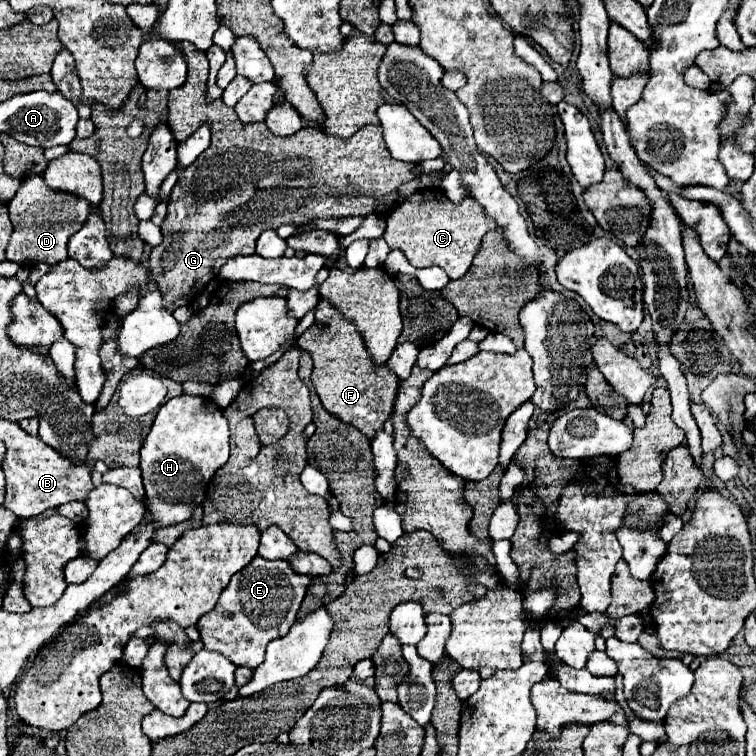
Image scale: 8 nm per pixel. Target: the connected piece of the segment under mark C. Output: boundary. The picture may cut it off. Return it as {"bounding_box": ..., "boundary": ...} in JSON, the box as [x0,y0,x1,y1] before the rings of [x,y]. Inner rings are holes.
{"bounding_box":[383,196,493,280],"boundary":[[[445,196],[435,200],[407,198],[397,210],[387,216],[387,230],[383,238],[387,240],[389,248],[403,250],[415,268],[439,266],[451,280],[457,280],[469,270],[483,234],[493,228],[493,220],[481,214],[481,206],[471,198],[461,200],[459,204],[451,202]]]}

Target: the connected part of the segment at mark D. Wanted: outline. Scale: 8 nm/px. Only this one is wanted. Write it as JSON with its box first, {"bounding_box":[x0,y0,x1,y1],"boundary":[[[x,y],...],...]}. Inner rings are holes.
{"bounding_box":[7,176,91,266],"boundary":[[[29,176],[21,182],[15,198],[7,204],[9,206],[9,218],[13,224],[13,234],[7,246],[7,260],[17,262],[19,266],[33,266],[39,262],[45,264],[57,264],[67,258],[67,240],[77,232],[77,228],[83,226],[87,220],[91,208],[85,204],[85,200],[77,200],[77,196],[65,196],[63,192],[53,192],[51,188],[45,188],[45,182],[41,176]]]}

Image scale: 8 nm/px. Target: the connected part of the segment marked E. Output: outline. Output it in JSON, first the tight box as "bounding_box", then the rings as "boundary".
{"bounding_box":[197,556,313,670],"boundary":[[[255,556],[249,566],[231,578],[229,586],[221,592],[217,606],[199,618],[197,630],[205,650],[219,652],[235,666],[255,670],[263,662],[265,646],[271,640],[285,636],[295,624],[297,610],[311,582],[313,576],[295,572],[285,560],[263,560],[261,556]]]}

